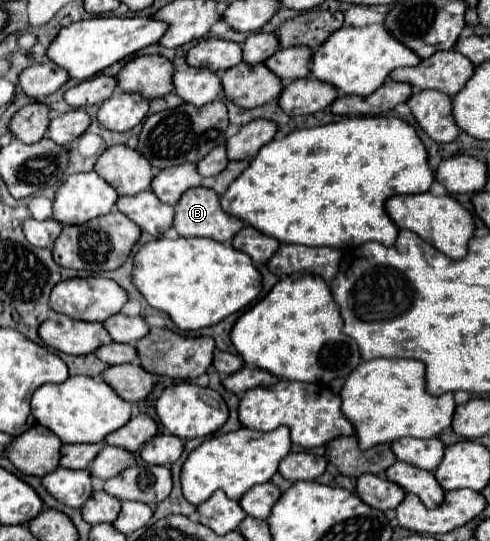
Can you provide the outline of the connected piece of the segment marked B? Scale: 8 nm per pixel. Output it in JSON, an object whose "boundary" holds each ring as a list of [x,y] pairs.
{"boundary":[[[189,188],[175,206],[175,230],[179,236],[203,236],[229,244],[243,228],[239,218],[223,212],[219,194],[211,188]]]}

